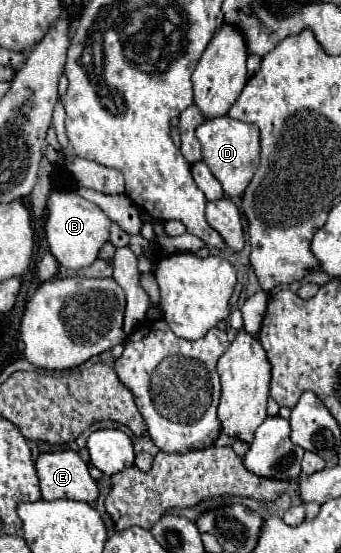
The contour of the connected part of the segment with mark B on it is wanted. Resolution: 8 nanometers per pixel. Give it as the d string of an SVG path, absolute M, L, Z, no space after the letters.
M54 192L46 200L48 220L46 220L46 238L50 252L56 256L58 264L68 270L82 270L94 264L102 244L110 240L110 218L96 204L74 192Z

